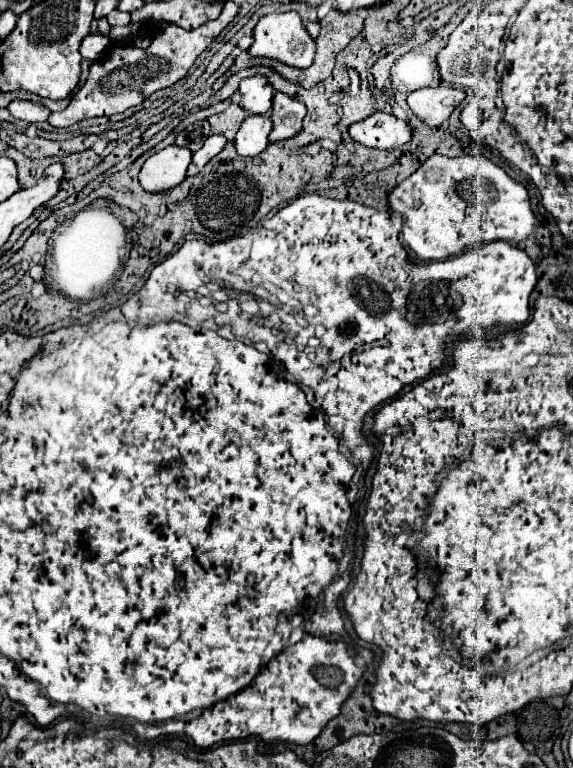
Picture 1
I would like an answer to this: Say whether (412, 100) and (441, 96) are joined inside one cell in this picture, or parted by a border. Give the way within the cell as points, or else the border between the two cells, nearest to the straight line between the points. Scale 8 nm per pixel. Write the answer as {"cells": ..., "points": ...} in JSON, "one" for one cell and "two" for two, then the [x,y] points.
{"cells":"one","points":[[426,100]]}

